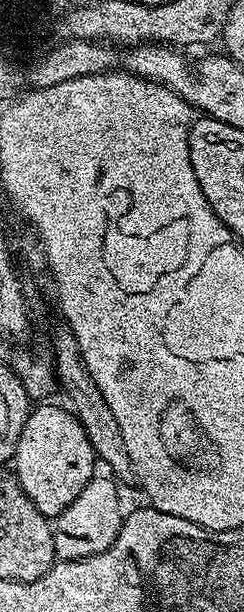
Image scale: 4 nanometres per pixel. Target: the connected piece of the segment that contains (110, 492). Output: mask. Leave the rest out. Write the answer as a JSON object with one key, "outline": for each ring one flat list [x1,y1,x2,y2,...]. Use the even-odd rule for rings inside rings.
{"outline":[[96,474,85,490,81,490,81,494,77,494,77,498,65,506,63,513,54,517,55,555,59,560,84,560,113,546,125,515,125,507,119,501,118,487,120,485,110,475]]}

